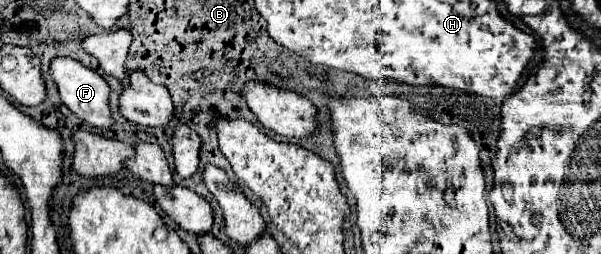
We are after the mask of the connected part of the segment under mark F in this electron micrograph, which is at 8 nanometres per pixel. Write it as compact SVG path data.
M55 58L51 62L51 76L55 80L55 84L59 86L59 94L63 104L81 120L85 120L87 124L95 126L95 128L103 128L103 130L111 130L113 128L113 118L111 118L111 108L109 108L109 84L93 70L85 68L81 62L73 60L73 58Z

